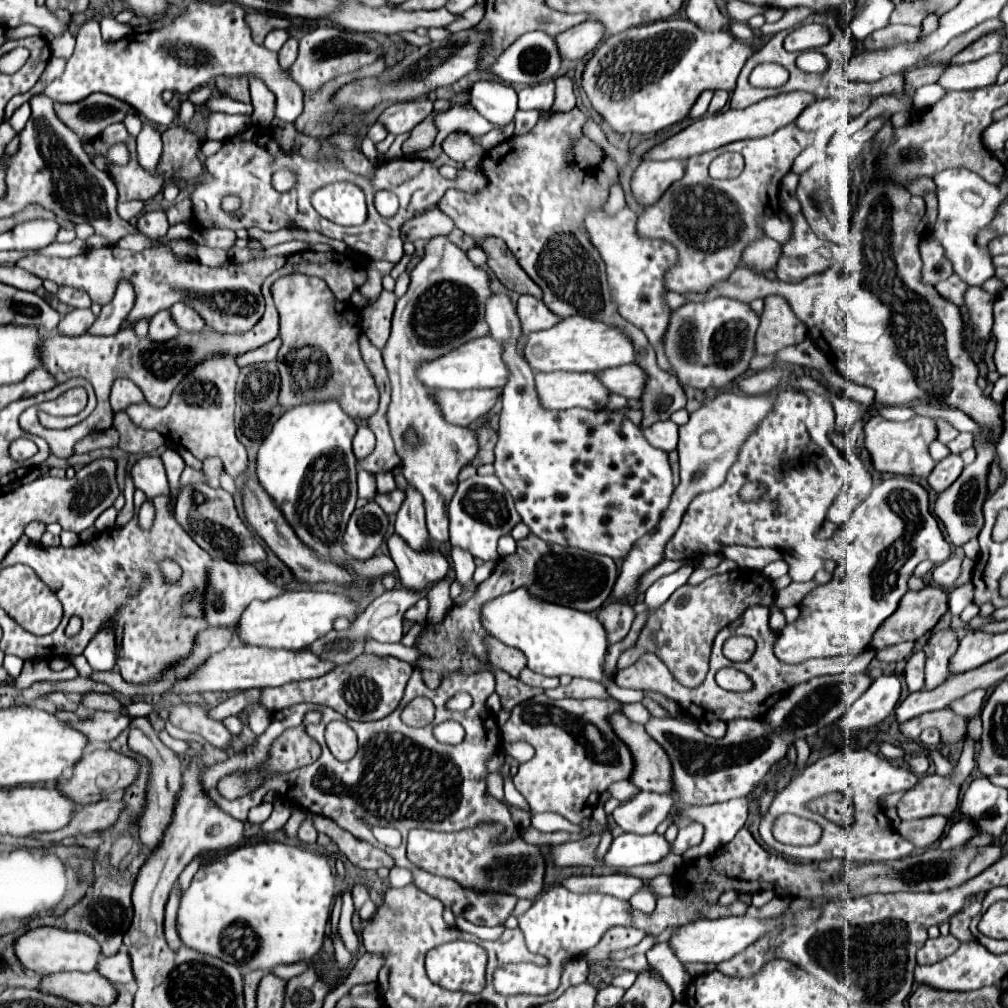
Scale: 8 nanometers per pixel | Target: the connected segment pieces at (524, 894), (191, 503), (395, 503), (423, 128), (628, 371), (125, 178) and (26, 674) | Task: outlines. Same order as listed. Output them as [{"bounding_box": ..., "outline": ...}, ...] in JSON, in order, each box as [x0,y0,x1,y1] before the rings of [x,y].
[{"bounding_box":[407,824,545,900],"outline":[[[479,824],[479,828],[465,828],[451,834],[411,830],[407,838],[407,858],[425,872],[453,878],[463,888],[471,888],[479,894],[513,894],[517,898],[535,900],[545,880],[545,856],[541,848],[527,844],[521,836],[505,842],[499,824]]]},{"bounding_box":[175,484,265,562],"outline":[[[207,484],[183,486],[177,504],[175,504],[175,520],[183,526],[183,530],[205,550],[211,558],[223,558],[229,562],[261,562],[265,560],[263,546],[255,540],[255,536],[247,530],[245,522],[239,518],[233,496],[223,488],[209,488]]]},{"bounding_box":[375,488,405,514],"outline":[[[395,488],[395,492],[389,492],[389,494],[379,494],[379,492],[375,494],[375,502],[377,502],[387,514],[397,514],[403,498],[405,498],[405,494],[403,494],[403,490],[399,490],[399,488]]]},{"bounding_box":[403,110,441,154],"outline":[[[433,110],[431,116],[427,120],[423,120],[423,124],[417,124],[413,130],[411,130],[411,136],[405,140],[403,148],[407,150],[407,154],[415,154],[415,152],[421,152],[425,148],[429,148],[437,136],[437,126],[435,126],[435,118],[439,116],[441,112],[439,110]]]},{"bounding_box":[597,364,645,400],"outline":[[[623,364],[619,368],[607,368],[597,374],[603,380],[603,386],[627,400],[639,400],[645,386],[645,372],[635,364]]]},{"bounding_box":[108,152,164,202],"outline":[[[131,152],[131,162],[125,166],[109,164],[108,175],[117,186],[118,202],[152,199],[164,185],[162,175],[153,176],[139,166],[135,152]]]},{"bounding_box":[16,660,77,690],"outline":[[[26,660],[21,674],[16,678],[16,688],[23,690],[38,681],[71,680],[75,676],[77,676],[77,670],[73,666],[67,666],[61,672],[53,672],[46,660]]]}]

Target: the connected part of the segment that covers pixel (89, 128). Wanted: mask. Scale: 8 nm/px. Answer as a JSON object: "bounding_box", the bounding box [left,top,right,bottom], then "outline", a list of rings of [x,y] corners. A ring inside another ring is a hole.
{"bounding_box":[55,94,135,136],"outline":[[[91,94],[79,104],[55,104],[55,112],[65,124],[73,124],[71,128],[79,136],[99,136],[109,124],[121,122],[123,114],[135,110],[113,96]]]}

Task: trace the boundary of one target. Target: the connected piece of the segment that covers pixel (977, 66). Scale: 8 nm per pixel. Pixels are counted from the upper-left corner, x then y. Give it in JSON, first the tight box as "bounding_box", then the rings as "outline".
{"bounding_box":[939,54,1003,90],"outline":[[[991,54],[981,58],[979,62],[969,62],[961,66],[949,66],[943,76],[939,76],[939,84],[947,90],[967,90],[967,88],[983,88],[995,84],[995,78],[1003,66],[999,54]]]}

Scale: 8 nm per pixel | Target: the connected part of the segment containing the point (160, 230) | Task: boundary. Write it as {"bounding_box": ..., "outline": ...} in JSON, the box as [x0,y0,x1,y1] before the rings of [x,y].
{"bounding_box":[137,210,169,238],"outline":[[[161,210],[145,212],[145,214],[139,216],[139,220],[137,220],[137,228],[139,228],[139,232],[143,232],[143,234],[149,236],[149,238],[161,238],[161,236],[165,236],[167,230],[169,230],[167,216],[165,216],[165,212],[161,212]]]}

